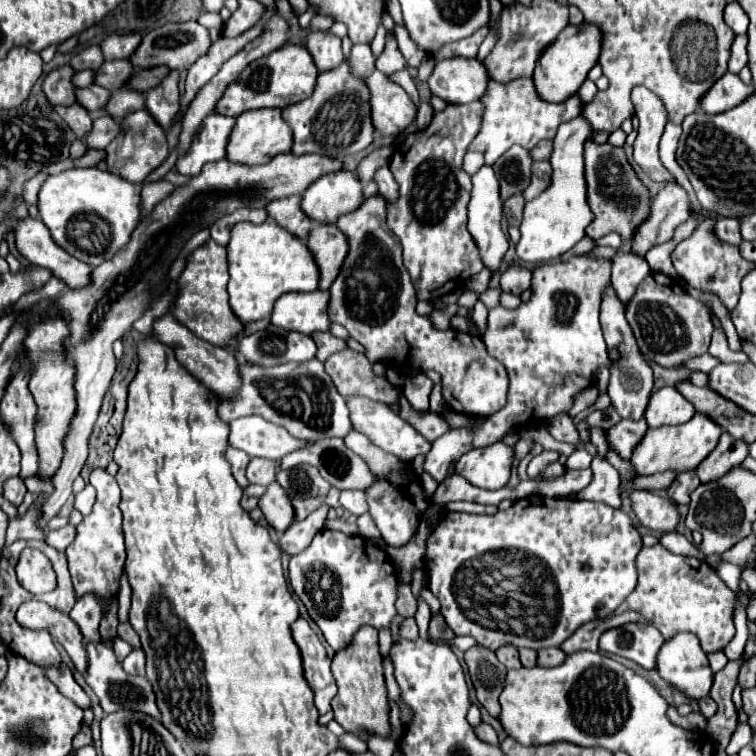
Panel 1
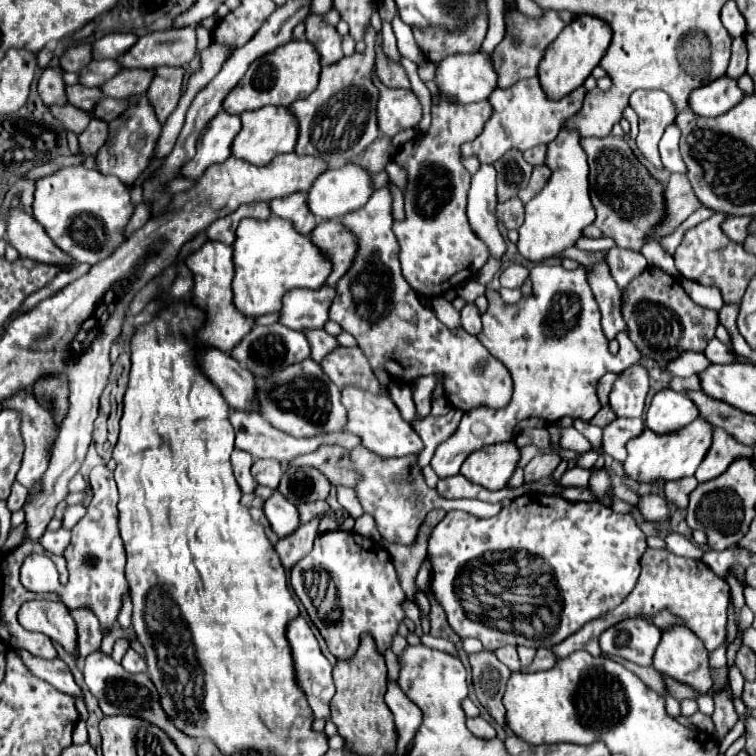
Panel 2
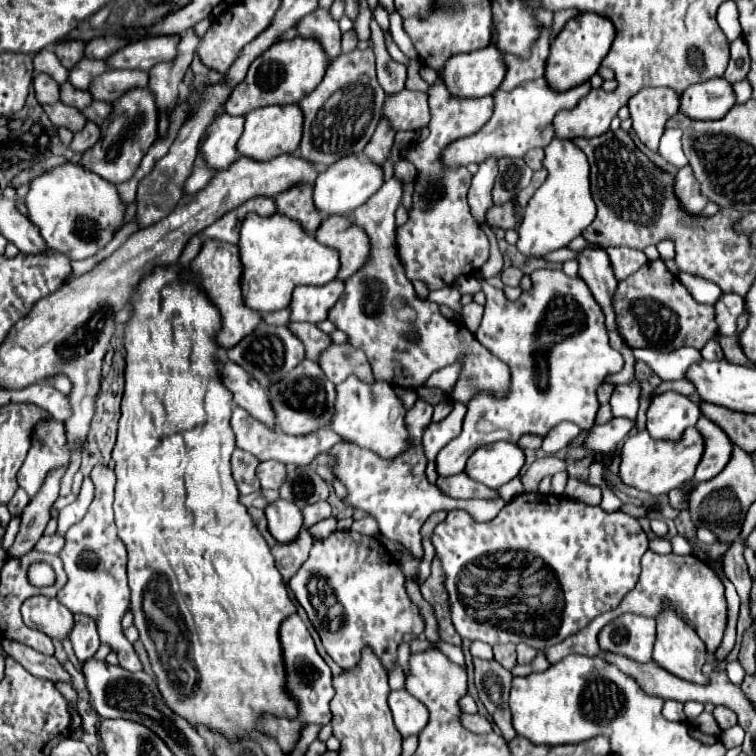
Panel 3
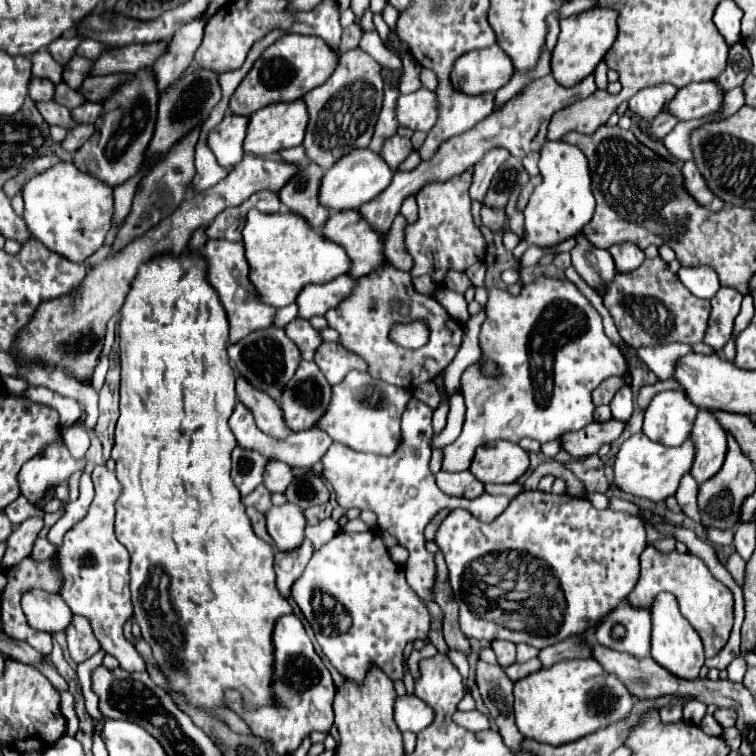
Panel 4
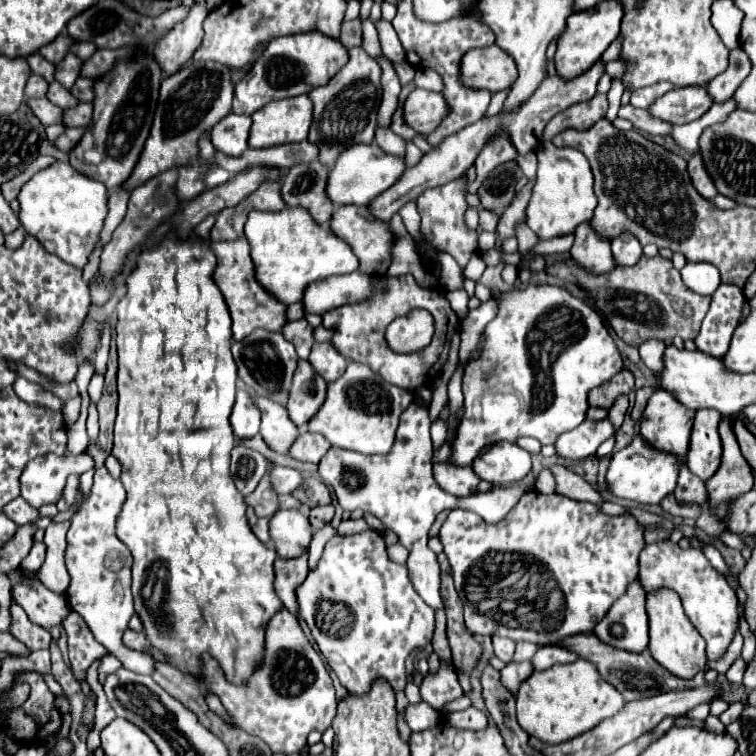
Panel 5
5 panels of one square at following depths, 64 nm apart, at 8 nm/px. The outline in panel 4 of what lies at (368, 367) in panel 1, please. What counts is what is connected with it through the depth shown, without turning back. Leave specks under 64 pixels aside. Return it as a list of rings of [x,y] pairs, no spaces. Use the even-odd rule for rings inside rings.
[[[322,342],[314,354],[314,362],[330,384],[338,384],[348,374],[348,370],[368,370],[360,356],[356,358],[356,354],[344,350],[338,342]]]

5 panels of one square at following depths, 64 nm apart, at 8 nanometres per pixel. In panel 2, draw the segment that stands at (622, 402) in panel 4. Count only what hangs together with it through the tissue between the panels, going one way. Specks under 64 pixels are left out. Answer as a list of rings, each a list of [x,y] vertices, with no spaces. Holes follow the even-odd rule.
[[[642,364],[626,368],[610,392],[610,408],[616,416],[638,418],[648,394],[648,372]]]

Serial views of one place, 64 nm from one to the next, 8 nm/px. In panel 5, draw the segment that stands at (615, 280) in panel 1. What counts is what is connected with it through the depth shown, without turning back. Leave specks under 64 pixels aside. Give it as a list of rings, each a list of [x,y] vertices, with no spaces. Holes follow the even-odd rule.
[[[620,234],[612,240],[612,254],[618,266],[634,266],[642,254],[642,246],[634,234]]]

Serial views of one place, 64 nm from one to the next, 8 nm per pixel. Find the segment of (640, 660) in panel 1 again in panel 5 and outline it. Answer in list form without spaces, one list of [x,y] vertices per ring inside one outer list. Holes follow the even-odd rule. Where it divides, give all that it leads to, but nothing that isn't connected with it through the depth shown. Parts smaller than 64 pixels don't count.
[[[640,580],[632,582],[632,586],[628,586],[624,596],[616,604],[612,604],[612,610],[608,610],[608,614],[600,620],[594,634],[602,642],[610,642],[612,646],[616,646],[620,650],[628,650],[628,652],[646,650],[648,648],[648,614],[644,608],[644,600],[646,600],[646,592],[644,592]]]

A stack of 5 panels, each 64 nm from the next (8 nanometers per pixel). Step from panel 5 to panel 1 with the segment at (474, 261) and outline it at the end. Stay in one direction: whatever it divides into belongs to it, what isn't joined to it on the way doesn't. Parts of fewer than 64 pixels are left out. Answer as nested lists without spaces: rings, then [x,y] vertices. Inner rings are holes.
[[[576,256],[568,264],[548,262],[532,270],[532,298],[528,302],[520,304],[516,310],[508,310],[498,304],[488,312],[482,342],[488,348],[488,354],[500,360],[508,370],[508,376],[510,376],[508,402],[496,414],[484,416],[484,422],[478,424],[476,428],[454,428],[448,434],[440,436],[432,446],[434,450],[426,454],[426,464],[424,464],[426,472],[430,472],[440,482],[448,476],[450,468],[454,468],[460,456],[466,454],[468,450],[498,442],[510,430],[518,430],[520,426],[526,426],[530,422],[544,422],[548,418],[568,412],[574,406],[576,394],[588,390],[594,384],[594,376],[598,368],[612,366],[612,360],[608,356],[608,348],[602,336],[602,328],[600,328],[600,298],[608,282],[610,282],[610,260]]]

